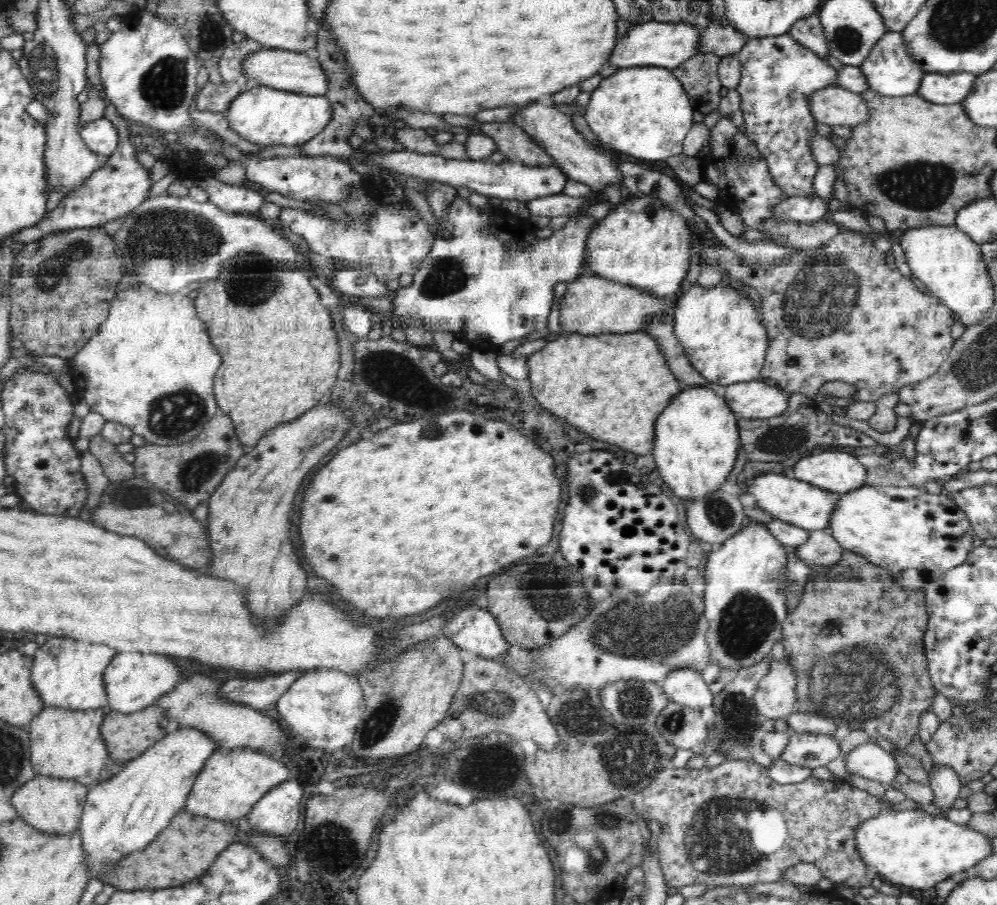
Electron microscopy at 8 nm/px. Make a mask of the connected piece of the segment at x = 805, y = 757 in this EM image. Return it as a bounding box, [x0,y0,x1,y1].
[780,733,841,767]

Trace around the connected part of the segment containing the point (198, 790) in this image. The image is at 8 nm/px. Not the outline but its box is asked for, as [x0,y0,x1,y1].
[184,746,286,822]

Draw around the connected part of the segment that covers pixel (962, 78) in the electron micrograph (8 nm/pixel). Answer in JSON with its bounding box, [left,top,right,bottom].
[915,72,977,104]

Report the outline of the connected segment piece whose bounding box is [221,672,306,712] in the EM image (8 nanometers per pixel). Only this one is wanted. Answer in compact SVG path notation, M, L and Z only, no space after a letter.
M290 672L280 677L228 680L221 687L221 696L225 700L265 712L276 708L277 700L289 690L292 680L304 676L304 673L306 672Z

